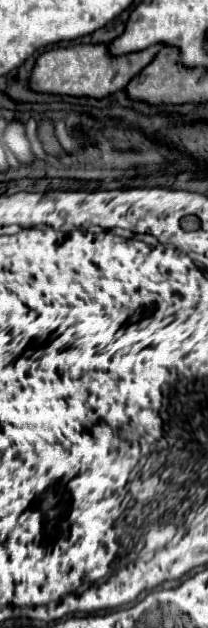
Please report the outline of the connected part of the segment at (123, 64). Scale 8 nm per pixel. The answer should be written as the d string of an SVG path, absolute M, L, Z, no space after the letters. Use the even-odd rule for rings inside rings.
M71 46L71 48L55 48L43 52L29 78L29 90L41 92L41 94L63 94L63 96L75 96L75 98L105 98L109 94L115 94L117 90L123 90L129 80L139 74L153 56L161 50L159 46L125 54L125 56L109 56L107 46Z

